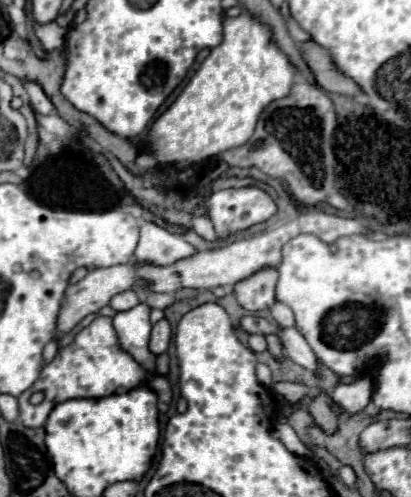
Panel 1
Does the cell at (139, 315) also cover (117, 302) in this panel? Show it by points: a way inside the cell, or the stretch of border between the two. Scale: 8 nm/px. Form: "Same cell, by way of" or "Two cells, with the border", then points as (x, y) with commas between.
Two cells, with the border (117, 312), (131, 310), (132, 308), (134, 308), (134, 306), (141, 304), (143, 301)

